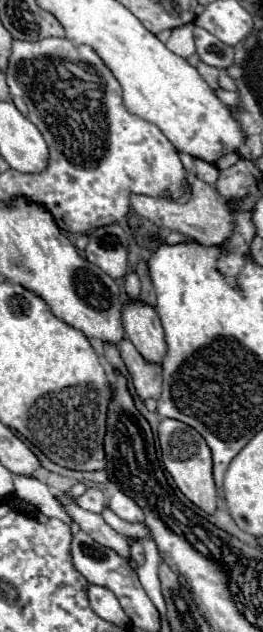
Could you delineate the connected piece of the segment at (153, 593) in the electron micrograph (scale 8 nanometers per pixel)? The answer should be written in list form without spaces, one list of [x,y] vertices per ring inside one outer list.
[[[135,539],[135,541],[139,541],[139,543],[145,547],[145,551],[149,553],[147,565],[137,569],[139,579],[141,579],[141,585],[143,585],[143,589],[147,591],[149,599],[159,607],[161,615],[165,615],[165,601],[163,601],[163,597],[161,597],[159,577],[157,577],[157,567],[161,565],[161,557],[157,555],[157,547],[155,547],[155,543],[153,543],[151,539]]]

